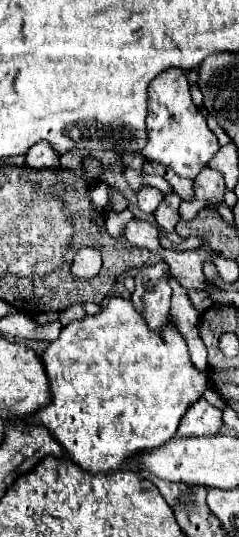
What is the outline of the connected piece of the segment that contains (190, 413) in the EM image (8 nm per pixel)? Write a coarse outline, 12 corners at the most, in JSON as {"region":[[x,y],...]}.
{"region":[[204,398],[180,420],[178,434],[214,436],[222,426],[222,410]]}

